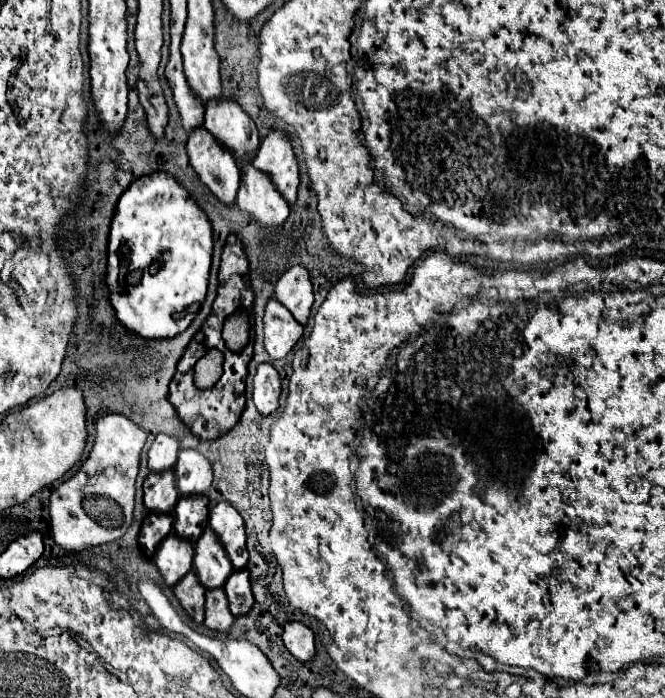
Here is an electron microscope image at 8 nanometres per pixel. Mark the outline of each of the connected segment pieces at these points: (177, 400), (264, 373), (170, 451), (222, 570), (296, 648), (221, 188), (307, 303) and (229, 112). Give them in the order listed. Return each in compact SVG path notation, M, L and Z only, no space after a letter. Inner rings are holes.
M247 345L243 351L231 353L227 351L225 355L225 371L221 375L221 379L211 387L211 389L197 389L193 383L193 367L187 361L179 361L177 373L169 385L169 401L173 403L173 407L177 409L179 417L183 419L183 423L201 439L217 439L223 433L227 433L227 429L231 429L243 409L245 409L245 377L247 377L247 365L253 357L253 347Z
M261 363L257 367L255 375L255 391L253 391L253 403L257 405L261 415L271 415L279 407L279 395L281 395L281 379L279 373L271 363Z
M159 433L149 449L149 469L151 471L165 471L175 465L179 453L179 441L173 435Z
M207 527L203 535L195 541L193 565L195 565L199 581L207 589L223 587L223 583L227 581L227 575L231 575L233 571L229 555L223 543L219 541L219 537L211 531L211 527Z
M291 621L285 625L283 643L289 649L289 653L293 657L297 657L299 661L309 661L315 653L313 631L309 627L305 627L303 623L297 623L297 621Z
M201 127L189 135L187 151L193 169L211 193L223 203L235 203L241 177L235 159L231 159L231 155L227 155L227 151L223 151L223 147L219 147L219 143L215 143L215 139L211 139Z
M295 265L285 271L275 285L275 297L301 325L305 325L313 305L313 283L309 271L303 265Z
M211 99L205 107L203 127L215 135L221 145L231 149L239 163L245 157L255 157L259 149L259 135L253 119L231 99Z

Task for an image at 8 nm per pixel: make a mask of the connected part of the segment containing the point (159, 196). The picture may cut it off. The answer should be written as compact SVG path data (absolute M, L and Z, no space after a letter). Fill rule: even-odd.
M155 171L135 179L129 189L121 195L109 233L109 267L107 267L107 285L111 291L111 305L117 313L117 319L135 335L147 339L169 339L185 331L195 313L199 311L205 293L207 279L213 257L213 227L203 209L187 195L187 189L177 183L173 175ZM153 263L159 263L161 269L157 275L149 273Z

